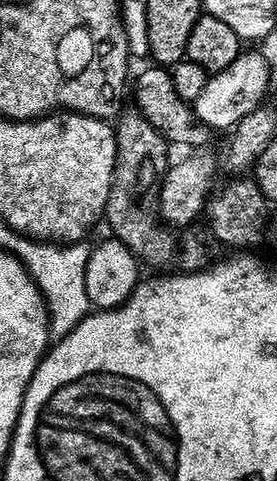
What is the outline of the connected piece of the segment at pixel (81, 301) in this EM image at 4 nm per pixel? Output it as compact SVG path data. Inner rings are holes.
M79 241L60 245L56 250L52 250L46 245L45 248L38 250L37 254L31 257L31 265L27 267L33 283L43 296L44 306L47 308L48 332L52 338L56 337L56 339L66 337L91 309L86 289L86 265L91 249L89 245L85 246L76 242Z

